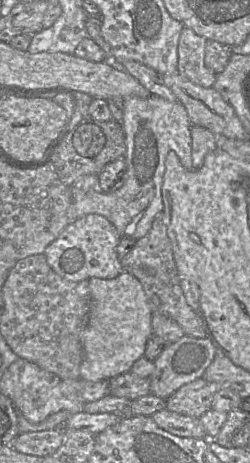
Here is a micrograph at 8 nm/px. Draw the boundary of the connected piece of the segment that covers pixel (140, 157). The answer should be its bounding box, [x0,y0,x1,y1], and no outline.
[67,95,192,240]

